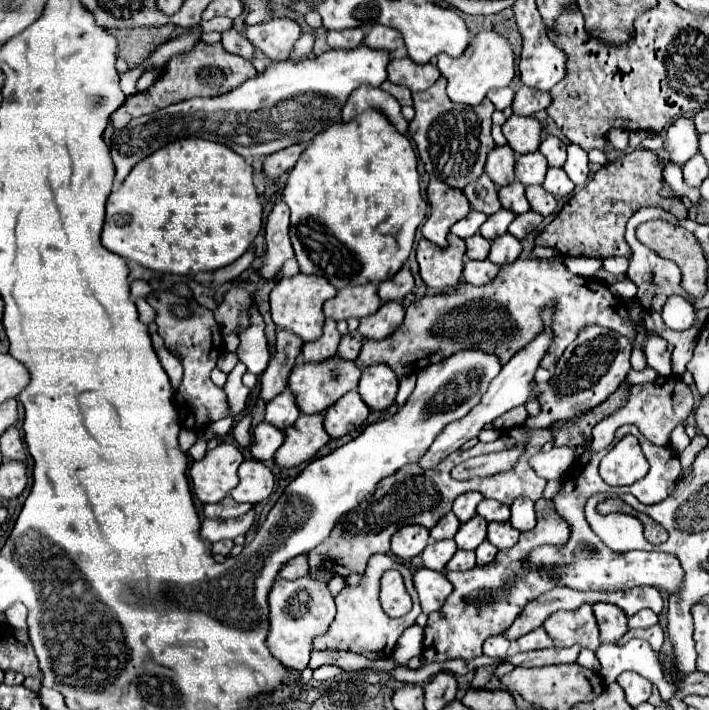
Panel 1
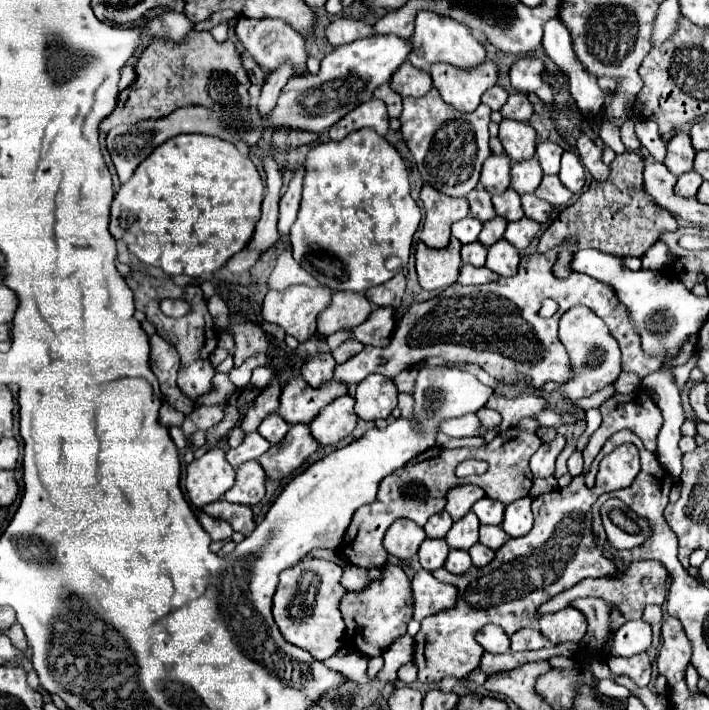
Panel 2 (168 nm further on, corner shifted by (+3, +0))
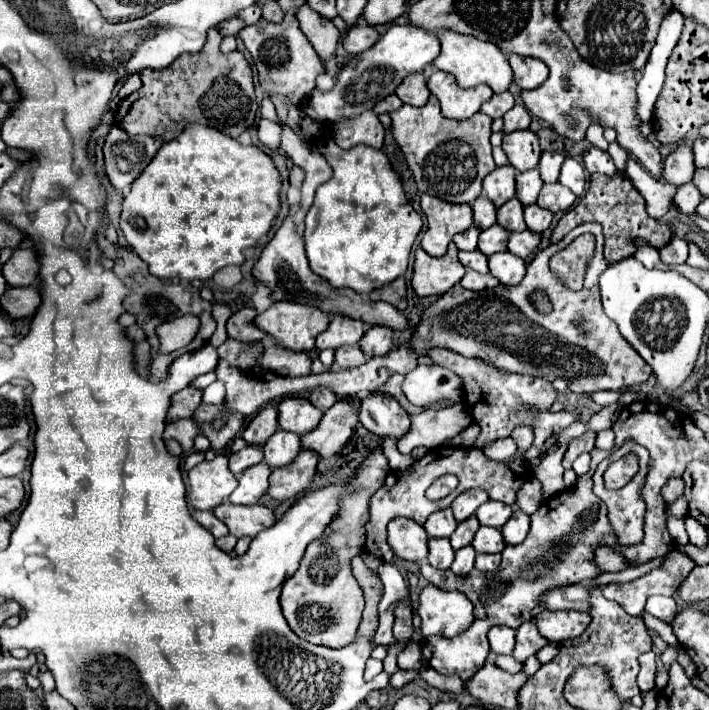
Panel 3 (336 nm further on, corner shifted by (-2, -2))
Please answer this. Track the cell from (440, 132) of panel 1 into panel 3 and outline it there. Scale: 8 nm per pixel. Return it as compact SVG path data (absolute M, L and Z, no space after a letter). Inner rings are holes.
M430 96L428 104L422 108L404 104L394 110L390 118L394 140L406 156L418 190L452 204L474 204L482 194L482 178L496 168L490 146L492 120L482 112L474 114L470 120L446 120L434 96Z

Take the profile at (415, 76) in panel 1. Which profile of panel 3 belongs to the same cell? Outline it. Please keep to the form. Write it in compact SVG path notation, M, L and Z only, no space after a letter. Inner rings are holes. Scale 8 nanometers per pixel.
M410 74L402 80L402 84L396 88L396 96L410 106L422 106L426 104L430 90L426 88L424 74Z

